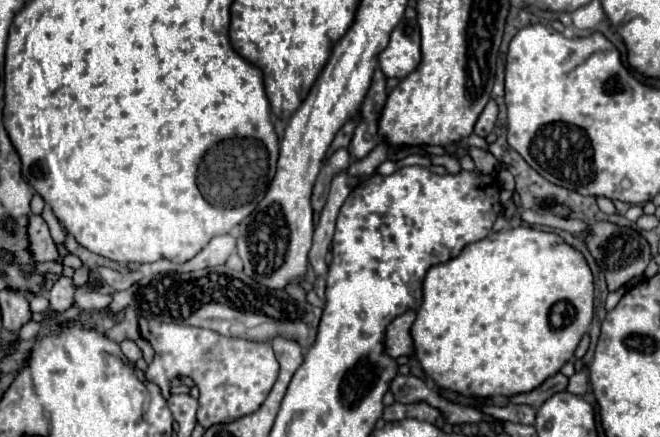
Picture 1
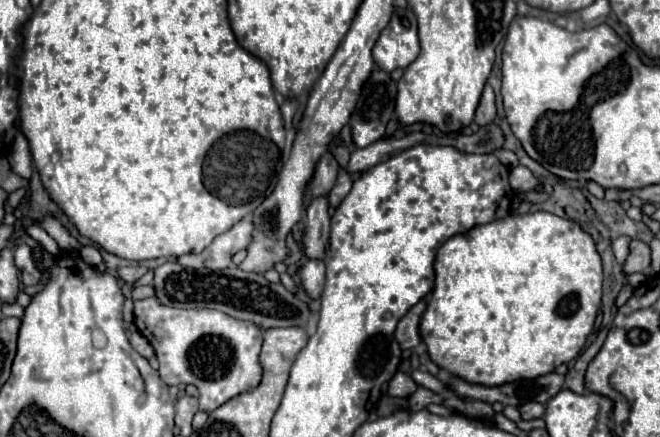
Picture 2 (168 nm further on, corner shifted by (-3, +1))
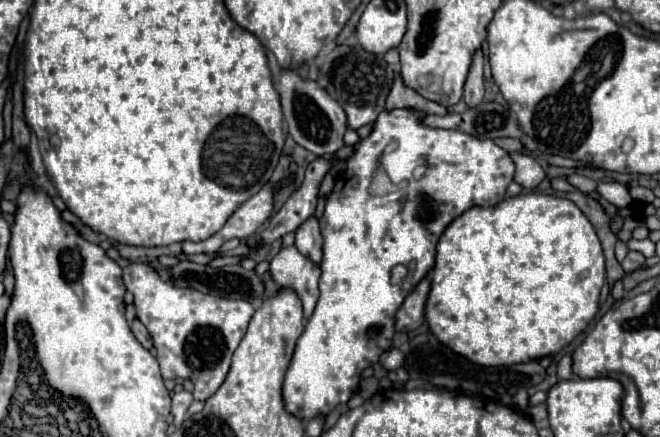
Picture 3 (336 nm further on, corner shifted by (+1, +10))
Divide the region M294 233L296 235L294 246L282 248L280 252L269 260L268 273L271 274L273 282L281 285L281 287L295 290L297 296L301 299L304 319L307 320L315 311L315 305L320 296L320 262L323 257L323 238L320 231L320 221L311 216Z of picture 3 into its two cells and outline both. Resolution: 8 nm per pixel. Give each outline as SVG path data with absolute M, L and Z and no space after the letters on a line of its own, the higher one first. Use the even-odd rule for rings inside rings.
M311 216L294 233L296 235L294 246L297 247L299 253L305 258L309 258L314 264L320 265L323 257L323 238L320 231L320 221Z
M296 246L282 248L269 261L268 273L273 282L295 290L301 299L304 319L309 319L320 296L320 265L302 256Z

